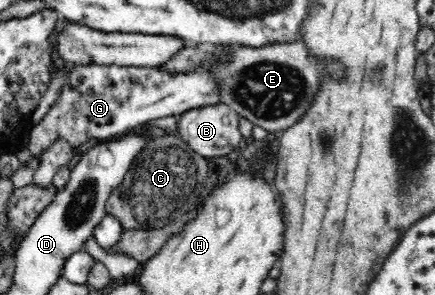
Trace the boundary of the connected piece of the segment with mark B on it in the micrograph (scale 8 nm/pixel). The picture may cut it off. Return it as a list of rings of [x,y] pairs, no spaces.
[[[225,102],[190,109],[179,116],[178,135],[191,146],[193,151],[204,158],[227,155],[230,151],[235,150],[235,147],[244,138],[239,128],[239,116]]]

